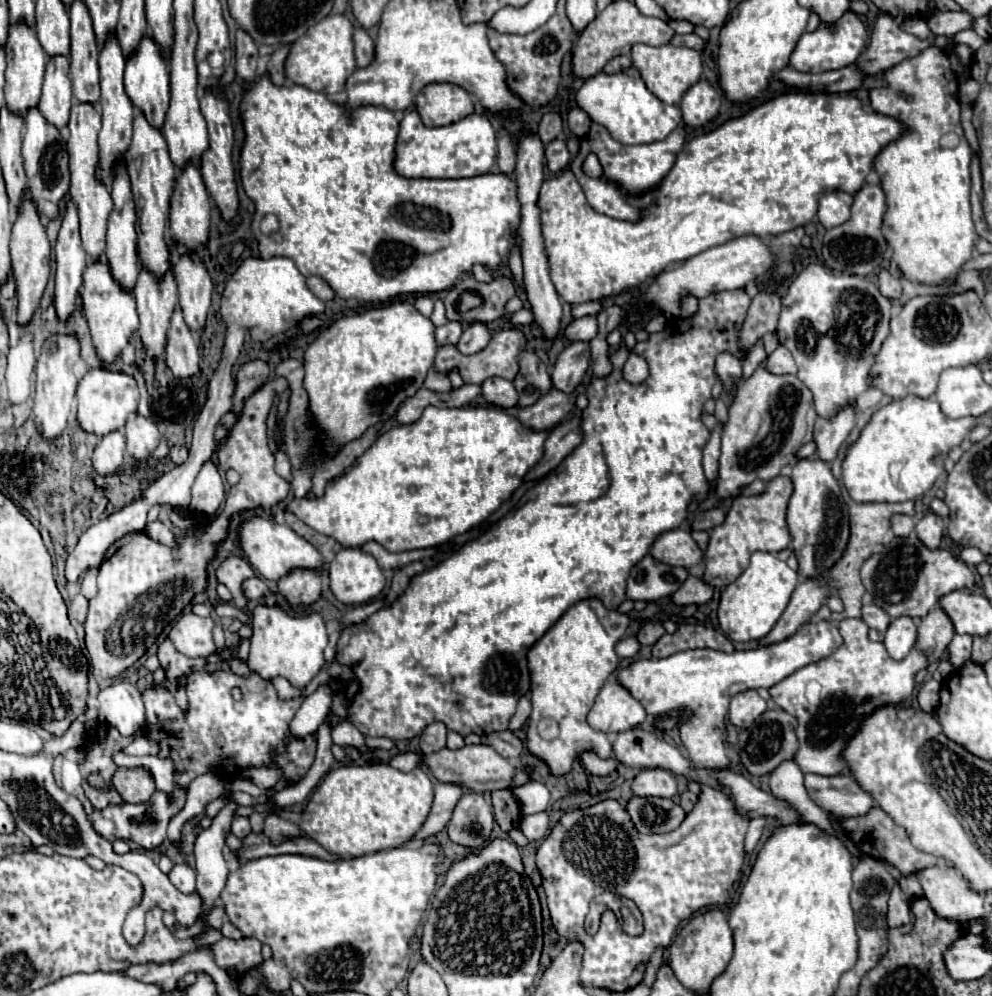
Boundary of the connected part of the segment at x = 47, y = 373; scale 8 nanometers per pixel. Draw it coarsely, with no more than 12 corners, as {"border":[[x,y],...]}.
{"border":[[50,335],[36,365],[34,421],[46,439],[66,429],[80,343]]}

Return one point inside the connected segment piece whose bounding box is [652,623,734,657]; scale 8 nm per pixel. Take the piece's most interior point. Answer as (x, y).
(687, 637)

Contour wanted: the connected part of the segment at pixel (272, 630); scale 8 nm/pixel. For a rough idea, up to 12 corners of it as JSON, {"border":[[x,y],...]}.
{"border":[[256,605],[248,667],[306,687],[324,667],[320,613]]}

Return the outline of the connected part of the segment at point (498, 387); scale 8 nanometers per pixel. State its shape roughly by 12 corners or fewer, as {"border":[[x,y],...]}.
{"border":[[490,377],[482,387],[484,399],[508,409],[518,401],[514,385],[502,377]]}

